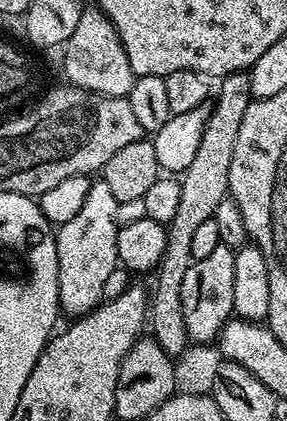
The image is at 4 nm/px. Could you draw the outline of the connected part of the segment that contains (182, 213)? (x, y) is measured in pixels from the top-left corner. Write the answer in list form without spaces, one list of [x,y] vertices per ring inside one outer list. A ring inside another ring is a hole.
[[[247,71],[229,73],[218,82],[219,94],[215,106],[210,107],[197,153],[189,167],[181,173],[181,203],[177,203],[177,215],[167,225],[165,255],[158,269],[154,270],[155,290],[149,293],[149,333],[166,353],[180,355],[188,349],[185,331],[185,315],[181,315],[181,283],[185,271],[191,266],[193,234],[205,219],[213,217],[218,204],[229,197],[229,163],[233,163],[233,143],[237,143],[237,130],[245,107],[253,100],[250,91],[250,75]]]

